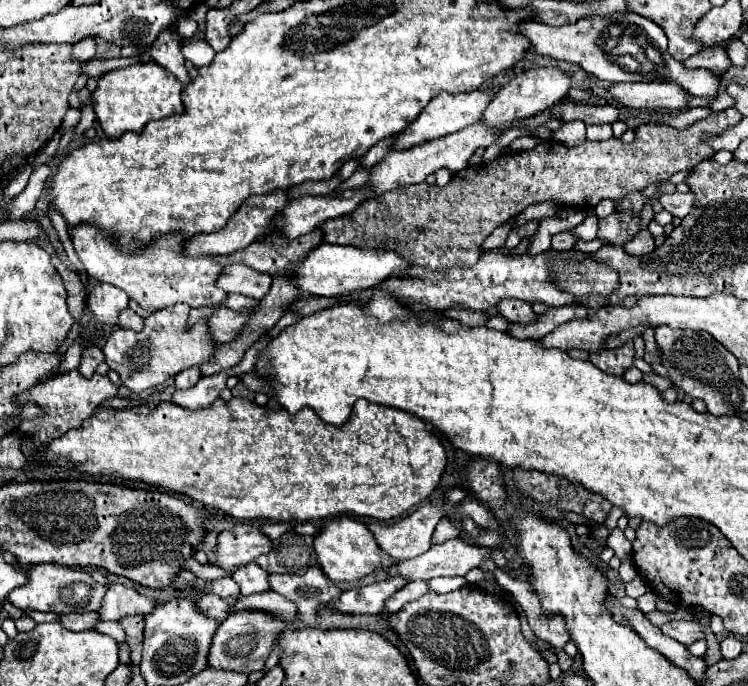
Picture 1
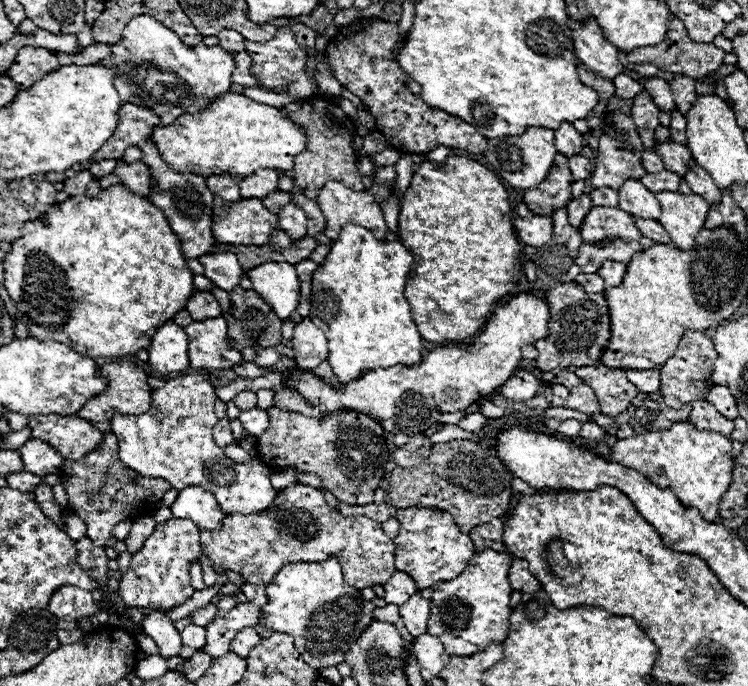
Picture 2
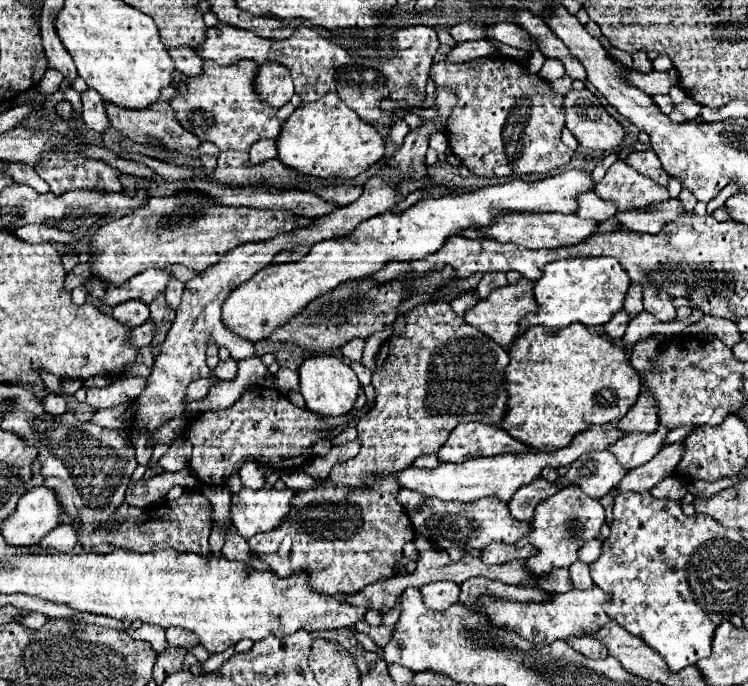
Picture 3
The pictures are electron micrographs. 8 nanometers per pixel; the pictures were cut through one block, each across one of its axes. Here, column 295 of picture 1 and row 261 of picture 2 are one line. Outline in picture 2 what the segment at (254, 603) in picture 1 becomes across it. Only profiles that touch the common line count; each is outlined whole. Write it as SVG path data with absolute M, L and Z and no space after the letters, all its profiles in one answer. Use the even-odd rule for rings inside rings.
M606 260L602 264L602 268L598 268L598 276L604 278L606 288L622 284L624 274L626 274L626 264L624 262L616 262L616 260Z

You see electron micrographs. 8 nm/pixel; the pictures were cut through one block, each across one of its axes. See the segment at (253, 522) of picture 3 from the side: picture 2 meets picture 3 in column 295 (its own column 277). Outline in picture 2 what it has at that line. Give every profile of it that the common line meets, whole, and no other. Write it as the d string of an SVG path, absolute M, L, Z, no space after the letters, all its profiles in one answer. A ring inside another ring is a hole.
M188 374L166 382L162 388L152 390L150 408L138 416L114 416L110 420L110 430L118 440L120 460L146 478L162 478L172 484L172 488L182 490L190 484L198 484L212 492L224 514L258 514L272 506L278 490L272 488L268 480L268 468L258 464L234 464L226 458L224 448L220 448L212 438L212 428L218 422L214 414L214 386L202 374Z

